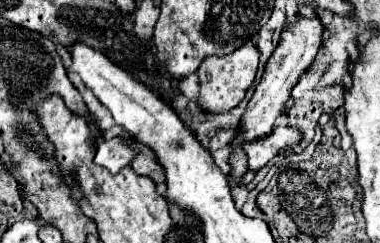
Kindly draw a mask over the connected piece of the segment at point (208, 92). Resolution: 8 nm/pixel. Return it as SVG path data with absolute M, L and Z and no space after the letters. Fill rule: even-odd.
M245 42L241 48L233 50L227 56L205 58L197 70L199 86L201 86L201 96L199 96L201 108L209 112L227 112L235 108L245 98L247 88L253 84L257 66L259 66L259 50L253 42Z

